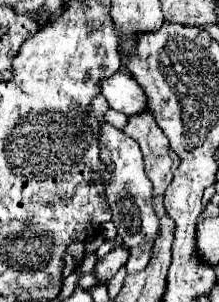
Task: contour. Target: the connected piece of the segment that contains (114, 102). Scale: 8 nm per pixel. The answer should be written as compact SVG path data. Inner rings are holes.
M117 72L101 80L101 94L105 96L109 108L119 110L127 116L139 114L147 108L147 96L131 74Z

